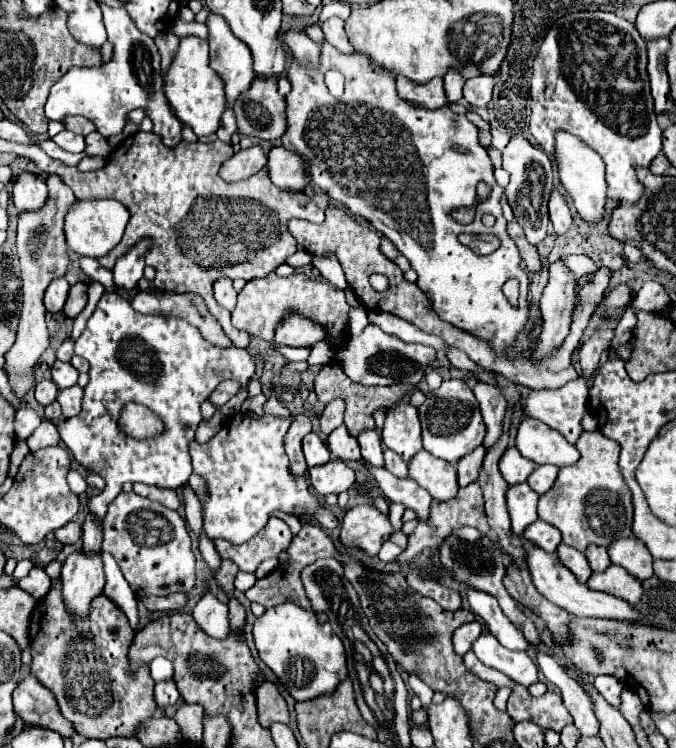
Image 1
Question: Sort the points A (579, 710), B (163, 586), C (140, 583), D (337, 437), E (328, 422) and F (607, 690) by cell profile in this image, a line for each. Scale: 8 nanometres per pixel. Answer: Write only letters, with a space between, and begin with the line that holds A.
A
B C
D
E
F

